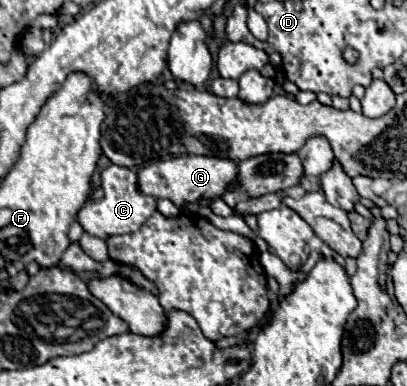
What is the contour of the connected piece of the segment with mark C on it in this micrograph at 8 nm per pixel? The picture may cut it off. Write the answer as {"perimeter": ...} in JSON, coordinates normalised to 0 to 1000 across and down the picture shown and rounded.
{"perimeter":[[[270,425],[246,440],[246,466],[251,466],[256,513],[251,518],[216,518],[192,544],[192,575],[206,591],[206,601],[216,601],[221,611],[265,617],[280,606],[314,606],[314,601],[344,596],[344,585],[383,544],[383,513],[344,503],[344,482],[334,482],[334,446],[319,435]]]}

